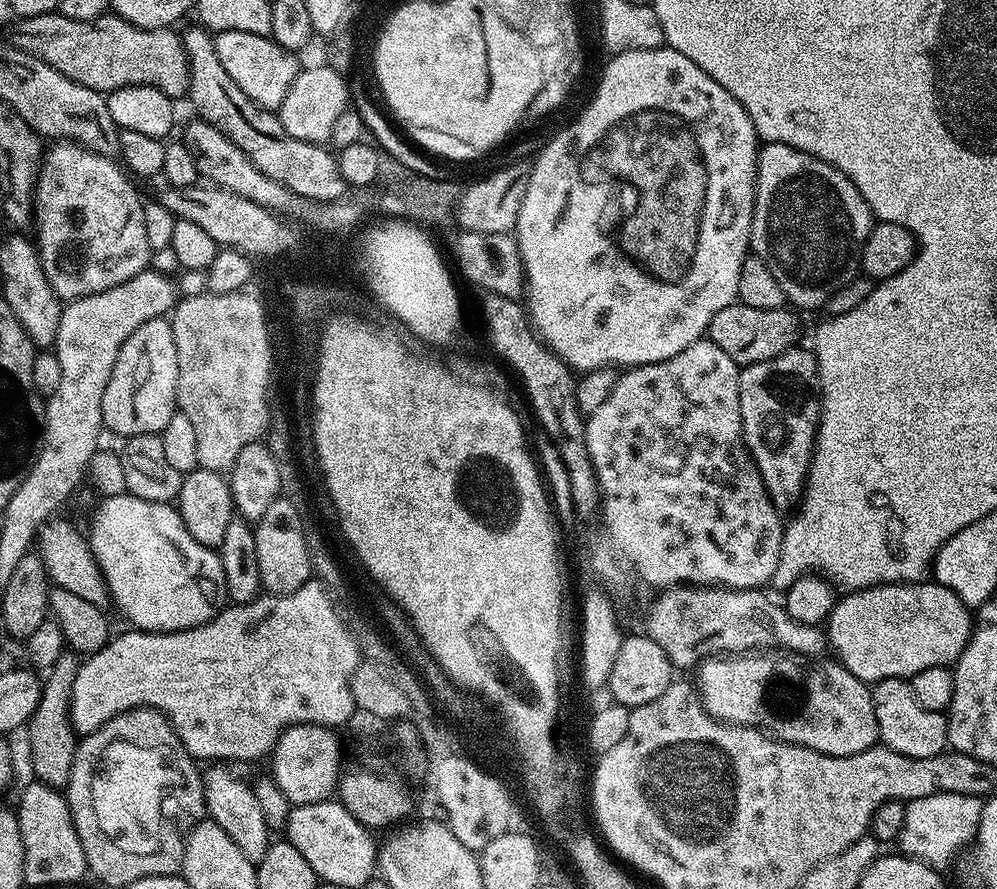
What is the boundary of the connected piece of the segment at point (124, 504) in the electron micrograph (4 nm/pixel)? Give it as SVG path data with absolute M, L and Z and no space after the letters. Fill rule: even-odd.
M127 490L117 496L105 496L99 502L92 512L92 529L87 529L86 539L104 575L111 603L120 607L133 629L141 632L190 630L210 622L225 608L228 587L219 551L202 546L202 542L192 537L172 504L150 502L132 496Z

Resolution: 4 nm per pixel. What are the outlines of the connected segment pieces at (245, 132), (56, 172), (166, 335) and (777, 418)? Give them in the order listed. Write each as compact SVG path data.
M203 26L195 27L183 29L182 32L190 70L187 99L192 100L196 107L195 115L226 134L226 138L230 138L238 150L246 153L258 170L270 174L270 178L282 182L282 186L294 190L294 194L315 200L345 199L346 185L336 156L327 147L290 138L273 109L260 108L253 100L246 98L246 94L242 94L242 90L230 82L230 74L226 74L222 62L218 62L213 33Z
M57 140L45 151L36 176L34 243L40 254L42 270L61 301L110 290L110 286L118 286L149 267L153 250L146 238L146 225L142 219L145 201L140 200L135 186L128 179L129 173L113 157L83 148L73 140Z
M161 318L138 326L138 330L126 338L118 362L114 362L114 374L110 374L110 382L106 382L106 394L102 394L104 428L119 438L158 434L178 411L177 386L178 350L174 346L171 323Z
M797 346L787 348L778 354L778 358L743 365L740 370L740 405L744 445L760 471L769 498L778 509L795 509L804 494L804 482L808 479L808 467L812 461L812 451L816 448L816 431L820 425L820 375L815 355L809 349L807 352L803 346Z

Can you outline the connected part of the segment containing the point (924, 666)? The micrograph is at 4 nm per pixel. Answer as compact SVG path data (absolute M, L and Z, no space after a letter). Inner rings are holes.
M873 584L871 588L849 591L833 604L826 621L826 644L831 655L850 670L854 678L873 686L884 679L911 678L914 674L922 674L922 670L930 670L930 666L947 668L955 665L972 637L973 623L974 616L968 605L954 594L954 590L941 584Z

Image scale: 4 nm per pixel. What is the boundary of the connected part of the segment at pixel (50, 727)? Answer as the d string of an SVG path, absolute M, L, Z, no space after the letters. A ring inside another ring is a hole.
M65 650L58 662L47 673L40 690L40 701L34 714L28 719L28 756L32 759L32 772L41 784L63 789L70 778L74 766L74 754L78 743L78 733L72 727L72 691L82 660L77 653Z

